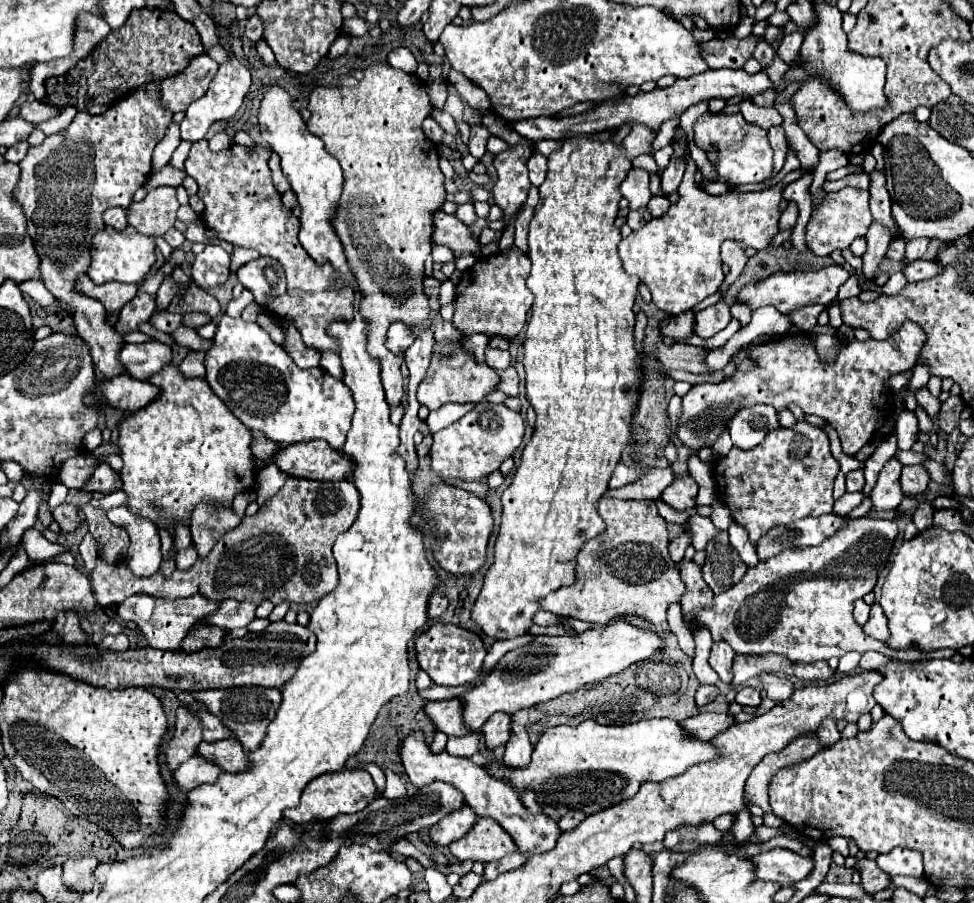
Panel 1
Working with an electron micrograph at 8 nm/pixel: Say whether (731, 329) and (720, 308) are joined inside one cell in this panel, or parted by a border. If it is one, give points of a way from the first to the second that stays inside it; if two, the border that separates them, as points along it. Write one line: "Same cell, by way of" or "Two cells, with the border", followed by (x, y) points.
Two cells, with the border (696, 334), (698, 334), (701, 338), (711, 338), (718, 332), (725, 329), (729, 325), (732, 318)

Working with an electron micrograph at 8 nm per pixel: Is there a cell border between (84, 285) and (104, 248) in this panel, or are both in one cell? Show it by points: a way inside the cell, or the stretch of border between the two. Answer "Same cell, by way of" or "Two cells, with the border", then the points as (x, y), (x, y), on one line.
Two cells, with the border (87, 275), (93, 280), (93, 283), (96, 283), (97, 285), (109, 283), (109, 281), (137, 284)

